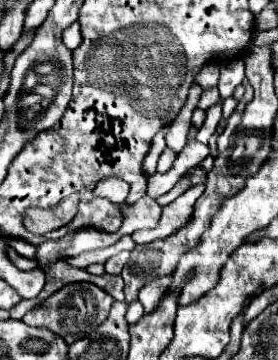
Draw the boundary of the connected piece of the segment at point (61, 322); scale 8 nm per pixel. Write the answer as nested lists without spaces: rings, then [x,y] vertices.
[[[91,282],[67,284],[59,292],[55,292],[53,296],[49,296],[45,302],[41,302],[33,310],[29,310],[23,320],[29,326],[49,328],[51,332],[55,332],[57,336],[61,336],[67,344],[73,344],[77,340],[77,336],[91,334],[93,330],[97,330],[97,326],[101,326],[101,322],[105,322],[105,318],[109,316],[109,308],[111,308],[113,302],[115,300],[113,300],[111,294],[107,294],[103,288],[99,288],[99,286],[91,284]]]

